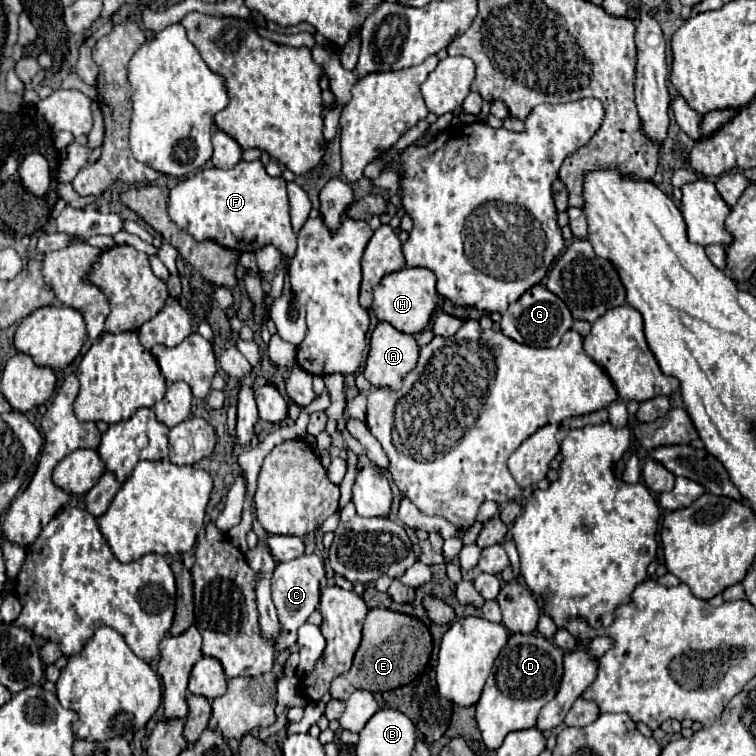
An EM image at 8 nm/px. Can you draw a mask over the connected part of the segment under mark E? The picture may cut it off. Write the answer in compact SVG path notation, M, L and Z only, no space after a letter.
M372 608L364 620L362 644L354 656L354 664L346 674L340 674L330 688L334 700L346 702L358 688L370 692L386 692L412 682L428 666L432 654L432 636L428 628L406 614L392 612L386 608Z

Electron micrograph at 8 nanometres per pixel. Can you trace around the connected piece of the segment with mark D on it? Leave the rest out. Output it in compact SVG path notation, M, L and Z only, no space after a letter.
M512 634L508 638L476 704L476 722L488 750L498 750L508 732L526 730L536 724L542 706L558 692L564 672L562 658L564 652L540 634Z

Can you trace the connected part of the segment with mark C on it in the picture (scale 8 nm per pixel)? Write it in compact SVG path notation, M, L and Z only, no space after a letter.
M306 554L302 558L282 562L276 566L274 578L272 578L272 600L274 600L280 624L284 626L286 634L292 634L296 638L298 628L318 608L322 578L324 578L324 564L322 564L322 556L318 556L318 554Z

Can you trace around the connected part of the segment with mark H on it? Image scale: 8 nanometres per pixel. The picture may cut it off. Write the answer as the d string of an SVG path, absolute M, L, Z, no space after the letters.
M402 268L398 272L384 276L382 282L374 288L372 312L380 322L386 320L400 332L418 334L428 326L436 304L438 304L438 292L434 272L428 268Z

